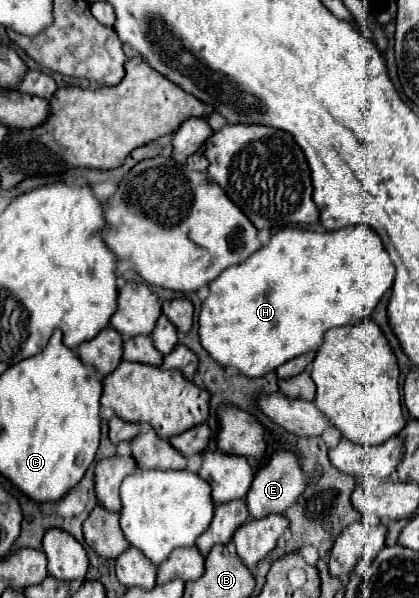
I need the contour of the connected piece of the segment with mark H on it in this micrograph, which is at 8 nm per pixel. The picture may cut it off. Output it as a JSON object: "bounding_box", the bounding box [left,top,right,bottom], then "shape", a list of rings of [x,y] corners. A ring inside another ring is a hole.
{"bounding_box":[199,225,395,377],"shape":[[[351,225],[341,231],[303,231],[281,229],[271,241],[255,251],[243,265],[225,269],[211,281],[211,295],[199,313],[199,339],[209,355],[223,367],[235,367],[247,377],[263,377],[289,359],[317,351],[325,331],[353,325],[369,317],[379,299],[393,285],[395,267],[373,229]]]}

